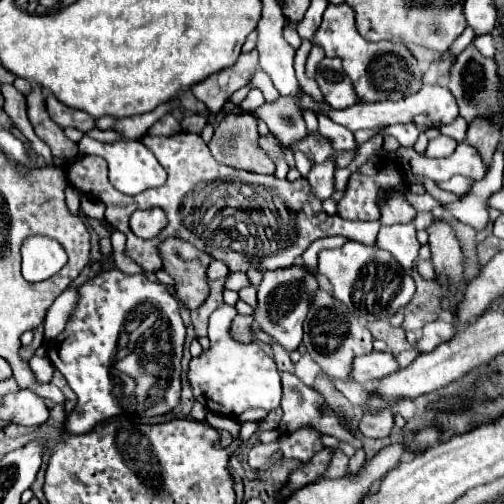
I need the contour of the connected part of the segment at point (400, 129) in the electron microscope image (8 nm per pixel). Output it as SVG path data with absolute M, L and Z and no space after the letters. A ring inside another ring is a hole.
M395 124L395 126L389 126L385 134L395 136L401 146L413 146L417 142L419 128L415 124Z

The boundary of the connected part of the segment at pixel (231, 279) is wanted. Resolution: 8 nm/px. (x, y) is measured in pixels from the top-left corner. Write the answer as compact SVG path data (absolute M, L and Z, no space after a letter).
M233 272L233 274L227 276L227 282L225 282L227 290L241 290L245 286L251 286L251 282L249 282L245 272Z

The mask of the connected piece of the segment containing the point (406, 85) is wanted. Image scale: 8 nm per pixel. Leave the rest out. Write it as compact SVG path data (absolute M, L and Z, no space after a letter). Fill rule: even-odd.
M349 4L327 6L313 42L321 46L327 56L339 56L343 60L343 70L351 76L357 96L363 102L399 100L405 94L415 94L421 90L421 70L417 70L417 60L409 48L393 42L367 42L355 28L355 12Z

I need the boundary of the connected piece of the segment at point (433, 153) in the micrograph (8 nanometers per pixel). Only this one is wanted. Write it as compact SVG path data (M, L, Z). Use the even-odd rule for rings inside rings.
M439 136L435 140L429 140L429 146L425 150L423 156L429 156L429 158L439 158L439 156L451 156L453 150L455 150L457 142L449 136Z

